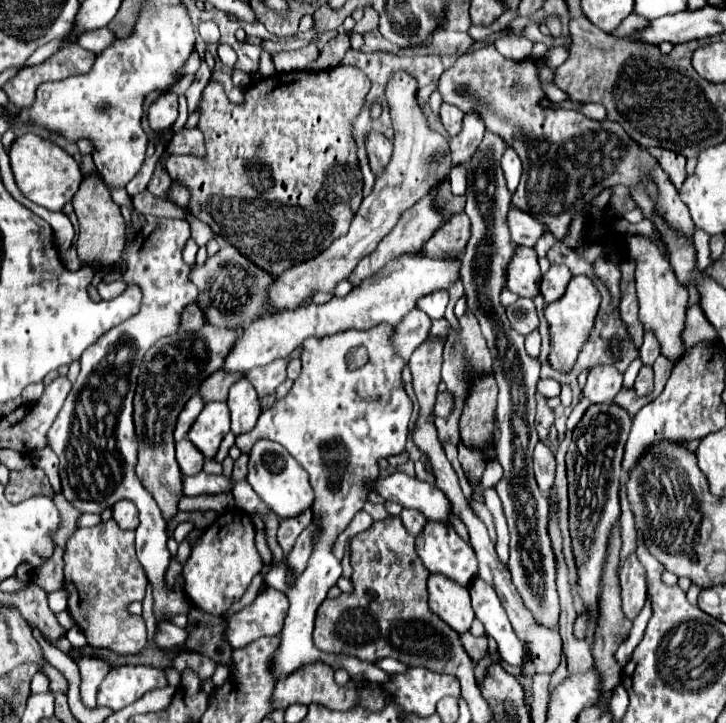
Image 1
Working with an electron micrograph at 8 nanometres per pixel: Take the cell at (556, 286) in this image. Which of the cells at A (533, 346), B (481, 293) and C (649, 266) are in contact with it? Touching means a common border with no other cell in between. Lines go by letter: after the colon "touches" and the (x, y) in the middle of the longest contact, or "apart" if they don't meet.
A: apart
B: apart
C: apart

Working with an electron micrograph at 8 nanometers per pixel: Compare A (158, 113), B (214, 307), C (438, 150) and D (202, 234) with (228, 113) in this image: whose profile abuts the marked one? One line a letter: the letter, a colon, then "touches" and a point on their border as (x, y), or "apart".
A: apart
B: touches (249, 259)
C: touches (327, 247)
D: touches (201, 220)

